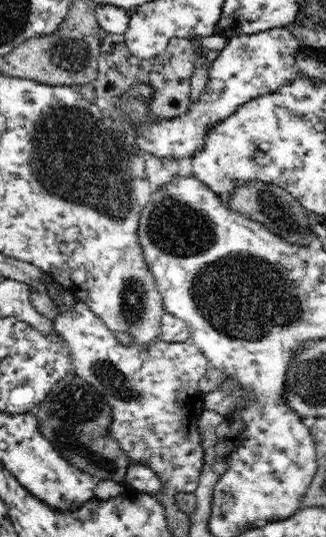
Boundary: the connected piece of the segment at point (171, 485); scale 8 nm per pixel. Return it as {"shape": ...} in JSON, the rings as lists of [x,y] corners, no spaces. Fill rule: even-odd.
{"shape":[[[77,301],[72,311],[62,312],[55,319],[53,319],[54,328],[57,333],[67,342],[67,347],[71,352],[72,367],[75,374],[82,377],[87,383],[90,383],[97,389],[105,402],[109,403],[111,411],[111,433],[115,435],[115,441],[119,442],[119,447],[123,448],[124,455],[127,456],[131,464],[139,463],[143,464],[151,471],[155,472],[155,475],[164,484],[168,492],[176,493],[194,493],[198,489],[199,481],[198,477],[201,473],[201,466],[203,465],[203,448],[201,447],[201,436],[198,430],[198,419],[204,410],[204,394],[199,391],[201,389],[200,380],[202,379],[208,368],[211,367],[207,356],[195,345],[187,342],[166,342],[165,340],[157,339],[151,341],[149,345],[136,345],[131,346],[123,345],[104,323],[99,319],[99,316],[95,315],[85,302]]]}

